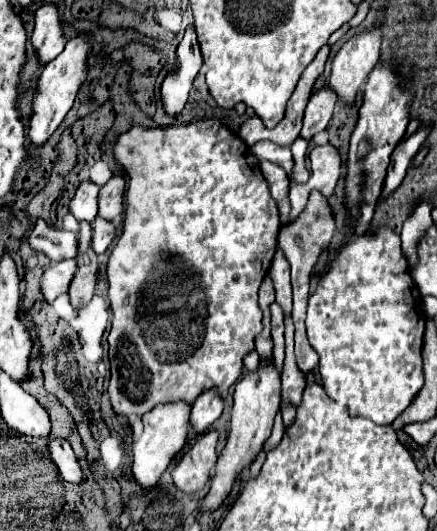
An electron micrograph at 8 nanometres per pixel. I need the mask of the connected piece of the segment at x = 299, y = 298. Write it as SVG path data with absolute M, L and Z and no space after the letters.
M313 192L309 196L309 204L305 206L305 212L301 212L301 218L283 224L277 236L277 246L285 252L289 264L291 264L291 284L293 284L293 324L295 324L295 356L297 356L297 366L305 374L313 370L319 362L317 352L311 348L307 334L305 334L305 310L307 310L307 300L309 300L309 278L311 270L317 264L321 252L329 246L331 238L335 234L335 216L325 198L319 196L319 192Z

